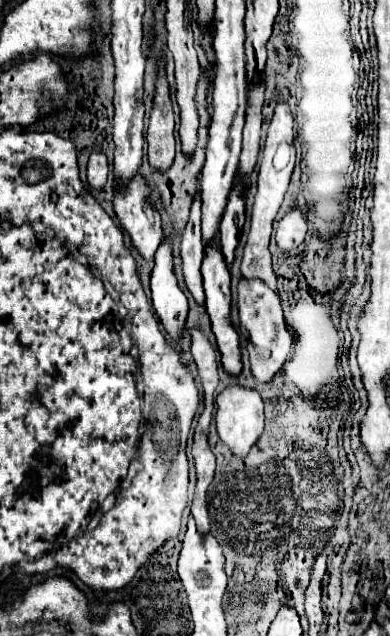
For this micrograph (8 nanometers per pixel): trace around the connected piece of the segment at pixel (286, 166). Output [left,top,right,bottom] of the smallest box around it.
[240,103,296,291]

